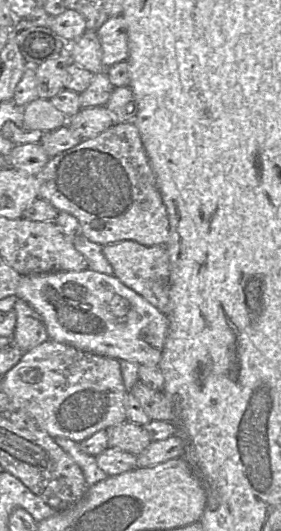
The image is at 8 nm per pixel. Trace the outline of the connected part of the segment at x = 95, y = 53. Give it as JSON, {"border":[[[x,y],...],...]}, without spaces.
{"border":[[[88,30],[76,39],[68,41],[69,52],[74,64],[95,73],[105,72],[102,62],[102,47],[96,30]]]}

